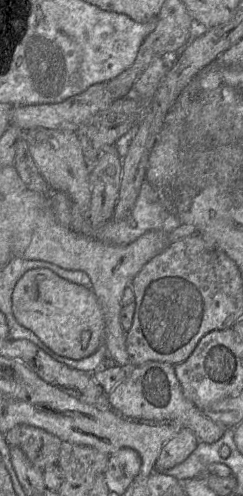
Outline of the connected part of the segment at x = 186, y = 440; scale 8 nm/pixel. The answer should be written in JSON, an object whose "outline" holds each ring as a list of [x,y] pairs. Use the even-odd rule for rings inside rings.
{"outline":[[[180,428],[161,449],[154,472],[163,473],[183,462],[196,448],[198,439],[188,428]]]}

